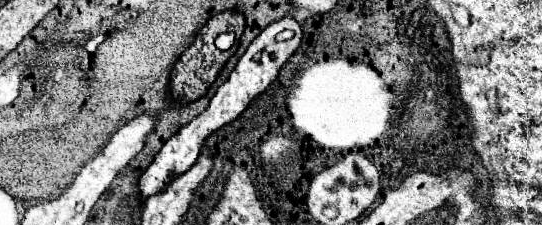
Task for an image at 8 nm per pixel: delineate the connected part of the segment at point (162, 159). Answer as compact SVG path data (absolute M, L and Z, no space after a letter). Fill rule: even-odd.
M283 16L279 20L273 20L271 24L267 24L259 36L247 46L245 54L239 58L239 62L235 64L231 76L217 88L215 96L209 100L209 106L199 114L199 118L193 118L193 122L181 126L181 130L177 130L177 134L173 138L169 138L169 142L165 142L165 146L161 148L161 152L155 156L153 164L147 166L139 178L139 202L143 204L149 196L159 194L159 190L165 190L165 186L171 182L173 176L183 174L185 170L189 170L199 154L201 154L201 146L205 142L207 136L211 136L215 130L219 130L223 124L235 120L257 96L261 96L279 76L279 70L287 64L289 56L301 46L301 38L303 38L303 28L297 20ZM283 30L291 30L293 38L289 40L277 40L277 34Z

